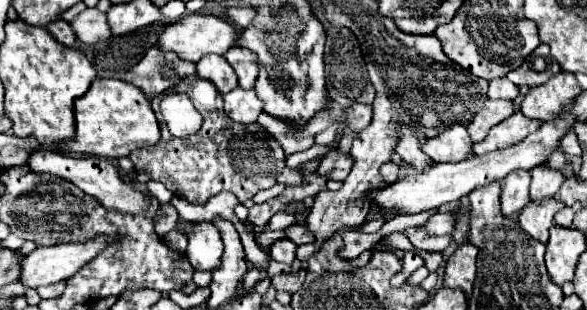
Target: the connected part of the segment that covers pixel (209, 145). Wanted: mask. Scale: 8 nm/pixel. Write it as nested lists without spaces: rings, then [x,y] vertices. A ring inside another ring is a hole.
[[[192,77],[186,79],[182,87],[178,87],[178,93],[186,93],[194,105],[202,113],[202,129],[196,135],[190,137],[174,137],[168,131],[168,125],[164,125],[162,113],[160,113],[160,99],[152,99],[152,109],[156,113],[156,119],[160,123],[162,137],[154,147],[140,147],[138,151],[132,151],[128,159],[134,163],[134,171],[138,175],[148,173],[154,181],[160,181],[170,189],[174,195],[188,199],[194,205],[204,205],[210,197],[230,191],[238,197],[240,203],[246,199],[252,199],[260,189],[268,189],[276,185],[276,177],[286,167],[286,155],[282,153],[280,143],[266,133],[258,123],[234,123],[232,119],[226,119],[226,113],[220,107],[220,101],[212,99],[212,89],[202,89],[214,85],[206,79]]]

